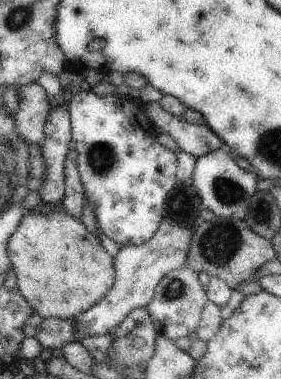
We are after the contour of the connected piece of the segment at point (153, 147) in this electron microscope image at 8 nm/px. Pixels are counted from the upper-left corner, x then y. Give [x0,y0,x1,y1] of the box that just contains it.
[68,91,179,246]

